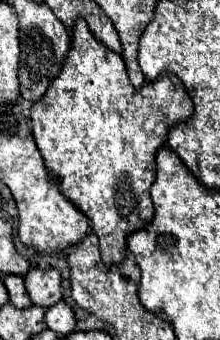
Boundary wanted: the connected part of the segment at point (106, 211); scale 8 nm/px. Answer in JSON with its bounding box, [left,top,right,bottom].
[30,18,194,266]

